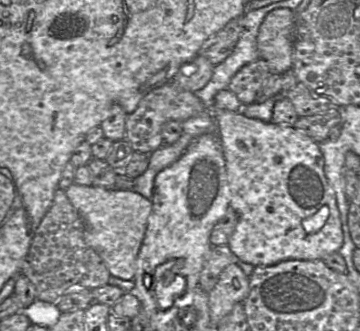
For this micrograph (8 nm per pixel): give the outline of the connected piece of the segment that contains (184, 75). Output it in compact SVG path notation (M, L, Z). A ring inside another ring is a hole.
M197 55L180 67L172 82L182 90L196 92L211 80L214 67L208 59Z

